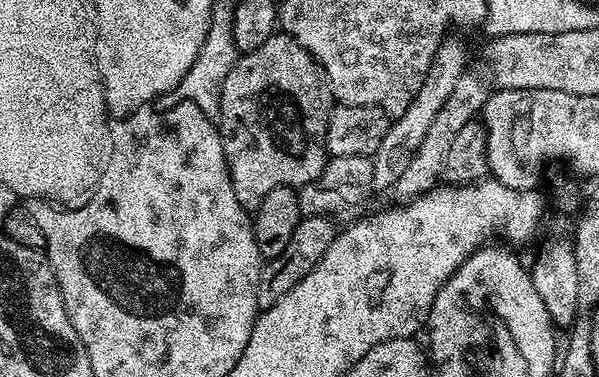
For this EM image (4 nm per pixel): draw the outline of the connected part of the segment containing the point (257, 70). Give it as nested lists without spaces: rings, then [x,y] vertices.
[[[283,31],[274,32],[263,47],[238,56],[221,88],[219,132],[223,155],[235,187],[235,199],[247,211],[259,207],[261,197],[275,187],[300,187],[311,183],[325,169],[325,136],[331,108],[329,86],[317,63],[297,41]]]

